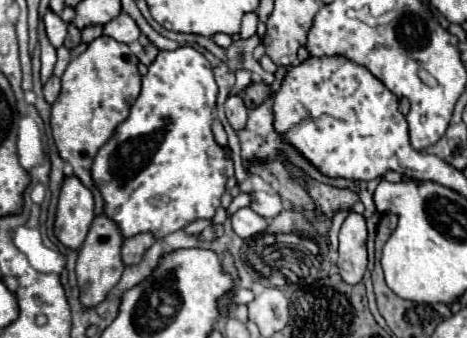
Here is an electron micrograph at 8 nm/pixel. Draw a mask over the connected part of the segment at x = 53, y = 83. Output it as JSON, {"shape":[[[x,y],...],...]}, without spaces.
{"shape":[[[51,76],[51,78],[47,80],[47,84],[43,86],[43,94],[45,94],[45,100],[47,100],[49,104],[53,104],[53,102],[57,100],[59,92],[61,92],[61,82],[59,82],[59,78],[57,78],[57,76]]]}

